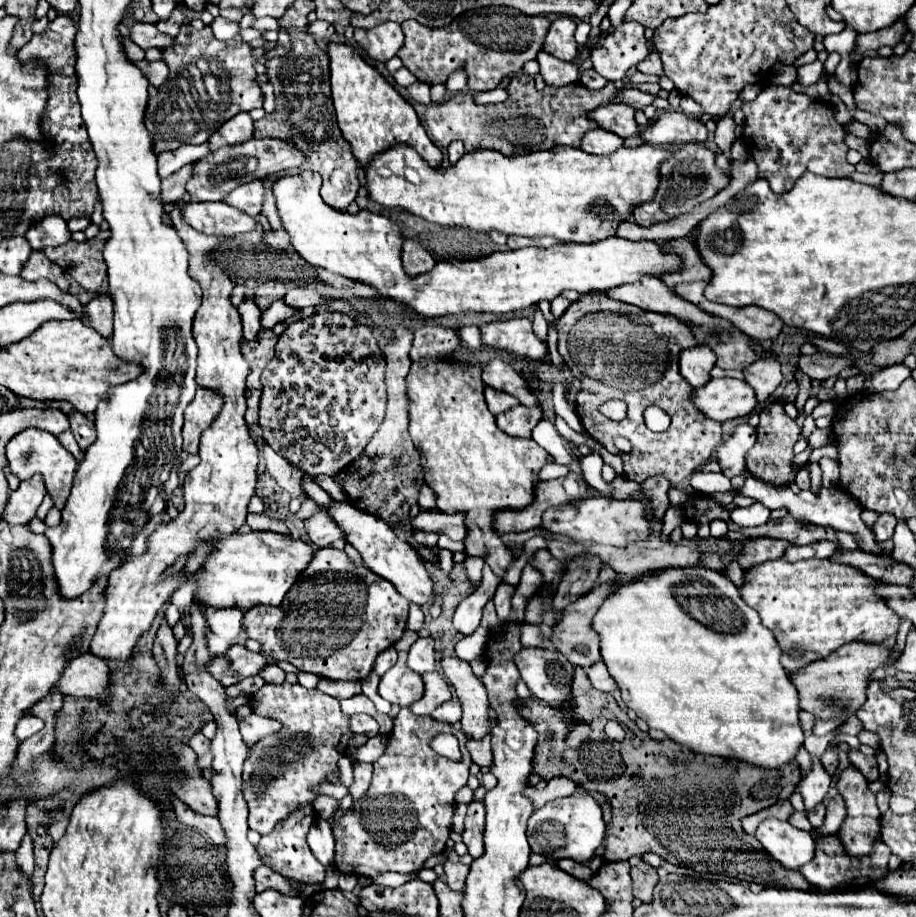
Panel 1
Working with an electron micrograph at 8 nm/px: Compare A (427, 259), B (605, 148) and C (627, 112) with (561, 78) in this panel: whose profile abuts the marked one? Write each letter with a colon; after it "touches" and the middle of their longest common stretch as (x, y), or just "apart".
A: apart
B: apart
C: apart

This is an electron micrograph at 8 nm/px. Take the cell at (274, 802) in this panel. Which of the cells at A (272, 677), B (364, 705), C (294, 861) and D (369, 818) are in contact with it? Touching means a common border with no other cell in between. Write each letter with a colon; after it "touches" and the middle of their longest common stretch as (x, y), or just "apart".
A: touches (275, 683)
B: touches (342, 711)
C: touches (286, 817)
D: apart

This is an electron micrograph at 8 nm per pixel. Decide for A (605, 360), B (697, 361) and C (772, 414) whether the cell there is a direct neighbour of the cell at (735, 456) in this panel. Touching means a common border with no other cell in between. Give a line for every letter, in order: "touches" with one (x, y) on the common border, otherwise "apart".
A: touches (718, 446)
B: apart
C: touches (750, 449)

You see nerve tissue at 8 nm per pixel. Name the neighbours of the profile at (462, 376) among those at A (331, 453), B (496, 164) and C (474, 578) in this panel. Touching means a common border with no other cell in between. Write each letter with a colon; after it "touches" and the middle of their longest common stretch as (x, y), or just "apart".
A: apart
B: apart
C: touches (477, 556)

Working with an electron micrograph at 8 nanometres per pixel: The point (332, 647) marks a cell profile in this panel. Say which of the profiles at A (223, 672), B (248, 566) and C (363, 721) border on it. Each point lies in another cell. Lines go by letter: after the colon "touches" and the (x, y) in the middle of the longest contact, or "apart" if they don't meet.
A: touches (265, 656)
B: touches (289, 588)
C: apart

